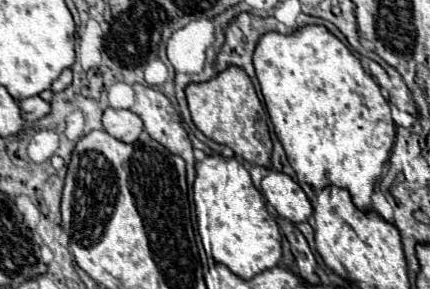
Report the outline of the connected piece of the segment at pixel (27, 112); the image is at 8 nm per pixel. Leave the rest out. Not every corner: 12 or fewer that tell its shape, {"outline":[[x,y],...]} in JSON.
{"outline":[[40,97],[18,101],[22,119],[38,121],[50,111]]}

